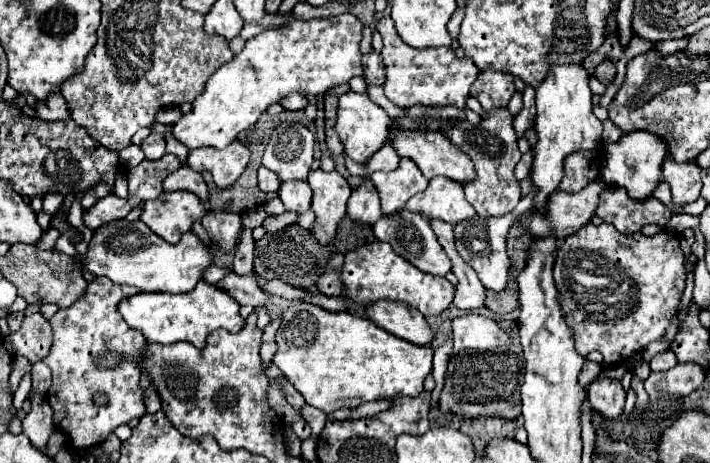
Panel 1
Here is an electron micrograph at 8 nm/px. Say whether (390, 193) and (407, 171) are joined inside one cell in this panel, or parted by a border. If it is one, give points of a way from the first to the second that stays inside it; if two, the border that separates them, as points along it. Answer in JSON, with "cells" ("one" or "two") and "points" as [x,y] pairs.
{"cells":"one","points":[[396,181]]}

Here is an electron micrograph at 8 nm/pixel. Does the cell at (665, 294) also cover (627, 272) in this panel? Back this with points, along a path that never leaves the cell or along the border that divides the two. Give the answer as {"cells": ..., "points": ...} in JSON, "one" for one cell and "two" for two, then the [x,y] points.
{"cells":"one","points":[[665,287]]}

